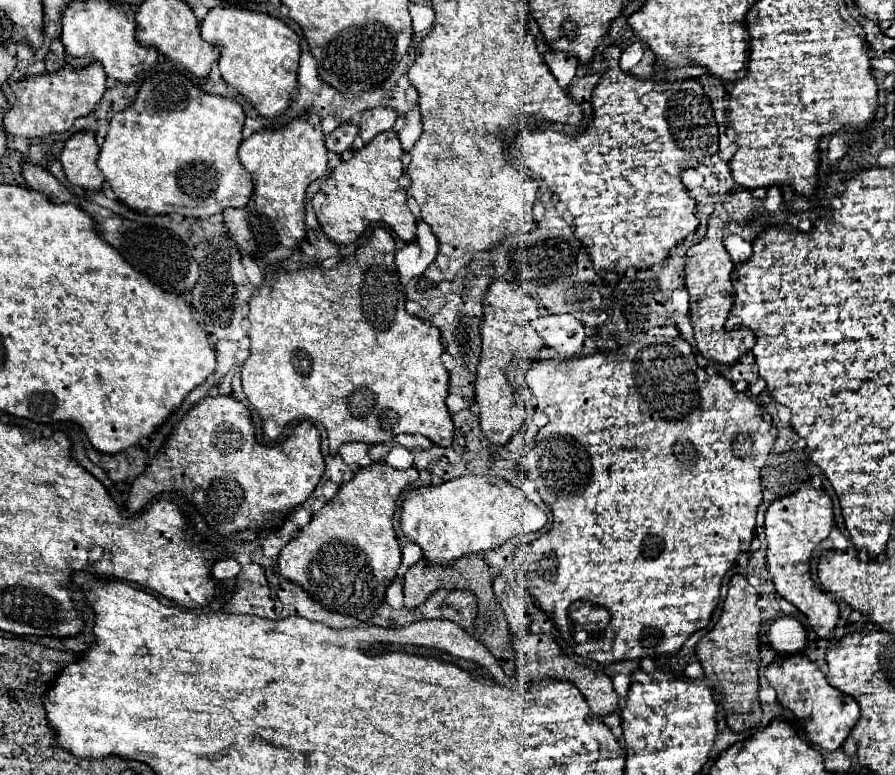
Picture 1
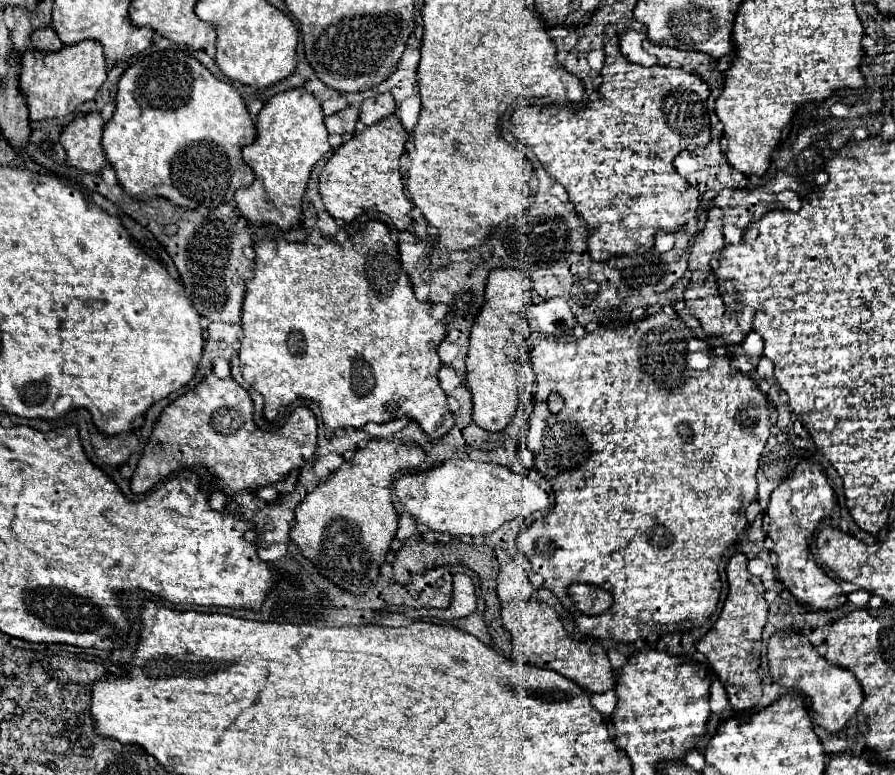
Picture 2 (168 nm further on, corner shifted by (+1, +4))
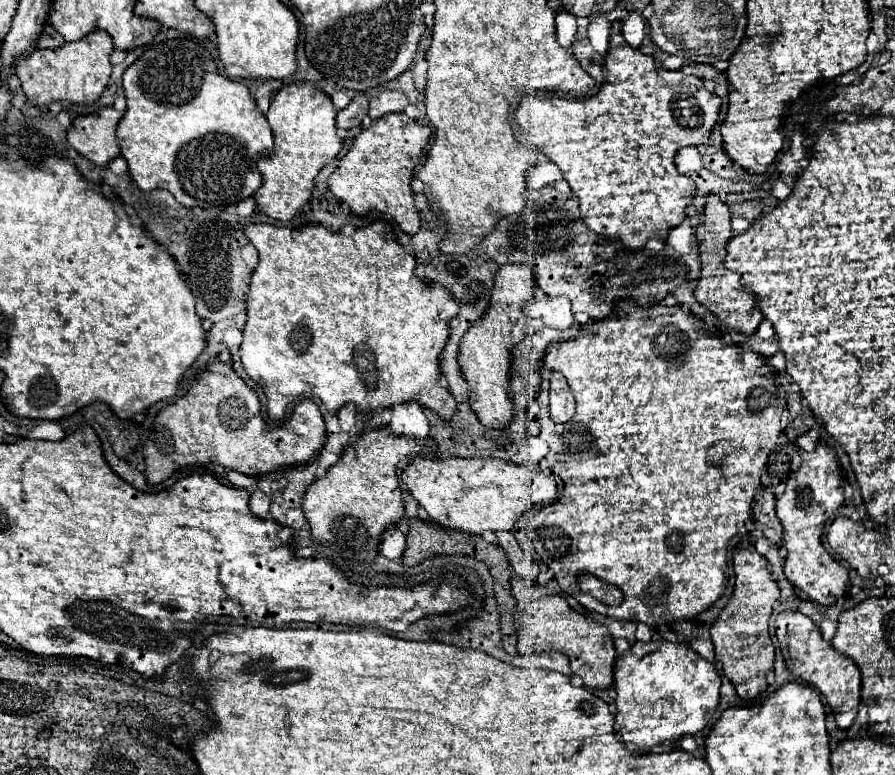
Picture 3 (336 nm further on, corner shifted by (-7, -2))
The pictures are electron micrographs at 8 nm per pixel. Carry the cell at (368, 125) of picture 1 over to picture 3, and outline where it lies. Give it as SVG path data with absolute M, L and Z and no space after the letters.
M379 91L375 97L371 97L371 103L369 103L369 117L371 119L377 119L381 115L387 115L387 113L395 113L395 111L403 111L405 105L407 105L407 97L399 91Z

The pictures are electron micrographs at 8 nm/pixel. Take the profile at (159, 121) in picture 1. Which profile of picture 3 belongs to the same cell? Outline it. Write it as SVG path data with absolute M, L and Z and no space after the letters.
M177 37L153 43L123 73L127 111L117 127L121 155L129 163L129 173L141 191L167 189L181 205L217 207L237 205L255 195L261 187L257 161L273 151L273 133L267 117L259 111L251 91L217 71L211 53L195 37Z

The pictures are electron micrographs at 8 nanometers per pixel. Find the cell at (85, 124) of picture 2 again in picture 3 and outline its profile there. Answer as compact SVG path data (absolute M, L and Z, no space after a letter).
M101 107L95 113L79 115L67 131L67 141L95 165L107 165L119 155L115 129L121 117L123 115L113 107Z

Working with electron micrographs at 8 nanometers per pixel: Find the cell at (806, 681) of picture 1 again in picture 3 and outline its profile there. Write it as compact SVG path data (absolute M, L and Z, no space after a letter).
M799 611L781 613L775 621L775 635L777 635L779 647L781 647L781 653L785 657L789 671L801 681L819 689L819 693L827 699L829 707L833 707L839 729L849 729L853 719L857 717L857 709L861 703L861 697L859 697L861 695L861 671L855 665L855 661L835 651L833 645L821 637L821 631L813 623L813 619Z

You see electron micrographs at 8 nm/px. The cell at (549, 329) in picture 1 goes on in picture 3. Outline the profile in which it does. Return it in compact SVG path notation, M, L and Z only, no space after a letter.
M535 293L527 301L525 309L531 317L555 329L569 329L575 323L571 313L571 301L567 297L549 297L549 295Z

